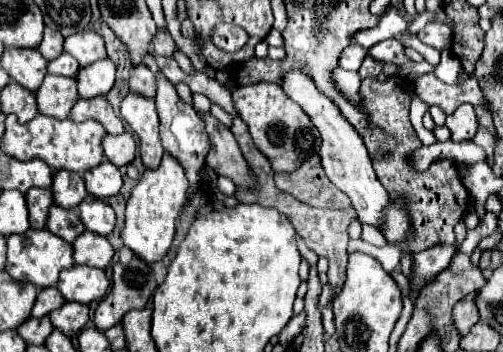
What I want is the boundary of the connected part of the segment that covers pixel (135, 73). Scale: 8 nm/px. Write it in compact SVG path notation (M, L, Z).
M136 64L130 68L130 90L154 98L154 80L154 74L144 64Z

